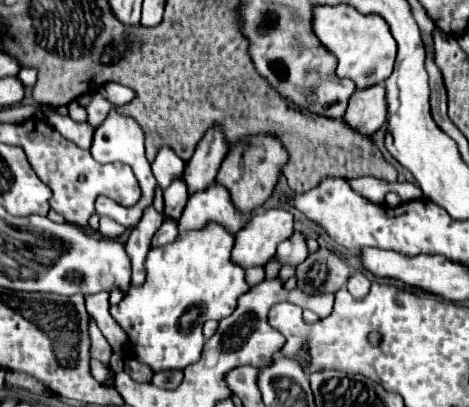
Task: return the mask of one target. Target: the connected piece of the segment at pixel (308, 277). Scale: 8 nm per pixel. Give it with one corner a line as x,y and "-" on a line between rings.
319,247
297,265
295,275
299,279
297,287
305,293
335,293
347,283
351,269
333,251

